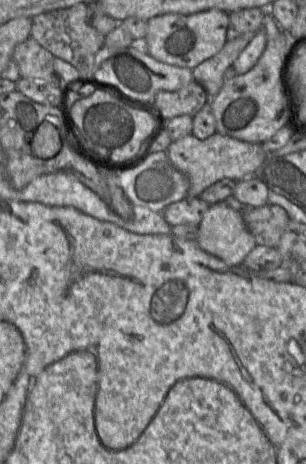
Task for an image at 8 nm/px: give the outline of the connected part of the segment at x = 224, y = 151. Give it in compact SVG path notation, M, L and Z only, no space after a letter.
M218 132L205 140L199 140L190 134L172 141L167 154L171 163L188 177L189 198L199 197L206 188L222 179L241 181L254 176L254 172L269 156L262 144L241 141Z

